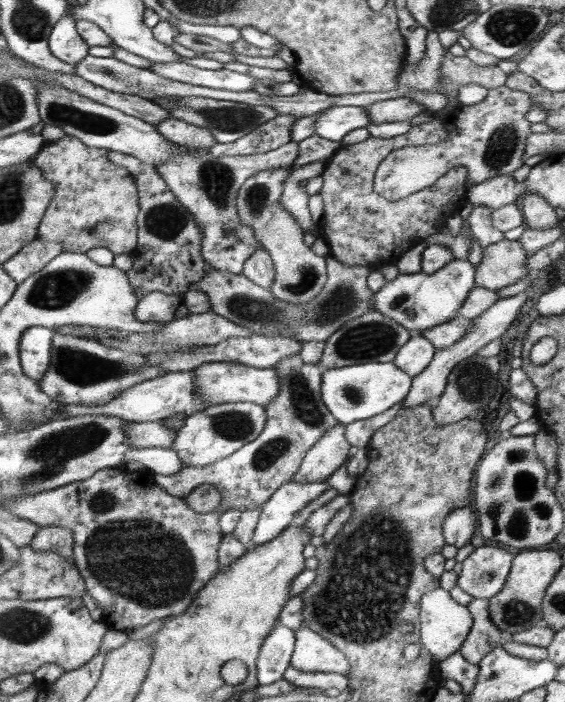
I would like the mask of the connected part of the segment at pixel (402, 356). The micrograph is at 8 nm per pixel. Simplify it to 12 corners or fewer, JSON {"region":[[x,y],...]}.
{"region":[[415,334],[398,349],[393,363],[415,377],[430,364],[434,344]]}

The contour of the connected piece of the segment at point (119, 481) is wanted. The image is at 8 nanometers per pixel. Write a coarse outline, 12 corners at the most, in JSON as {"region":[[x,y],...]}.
{"region":[[148,472],[10,495],[70,528],[101,622],[178,616],[219,572],[224,512]]}

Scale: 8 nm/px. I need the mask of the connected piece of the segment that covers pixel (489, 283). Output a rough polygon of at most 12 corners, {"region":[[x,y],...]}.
{"region":[[517,241],[483,250],[475,286],[498,290],[528,275]]}

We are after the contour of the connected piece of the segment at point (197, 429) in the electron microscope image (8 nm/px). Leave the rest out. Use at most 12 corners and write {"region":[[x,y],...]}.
{"region":[[259,404],[208,406],[186,417],[171,449],[203,467],[256,439]]}

